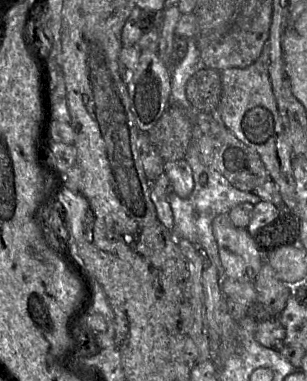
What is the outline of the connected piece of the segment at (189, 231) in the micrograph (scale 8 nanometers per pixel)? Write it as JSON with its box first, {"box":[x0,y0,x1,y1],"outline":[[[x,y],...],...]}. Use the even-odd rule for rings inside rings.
{"box":[167,142,262,285],"outline":[[[195,142],[188,149],[184,160],[190,165],[194,187],[189,197],[180,198],[174,192],[167,199],[173,215],[172,234],[175,238],[189,241],[192,245],[202,248],[217,269],[218,285],[226,278],[220,263],[218,247],[212,232],[212,221],[220,214],[227,214],[234,206],[241,203],[256,205],[262,199],[251,192],[243,192],[234,188],[217,171],[202,164],[198,146]]]}

